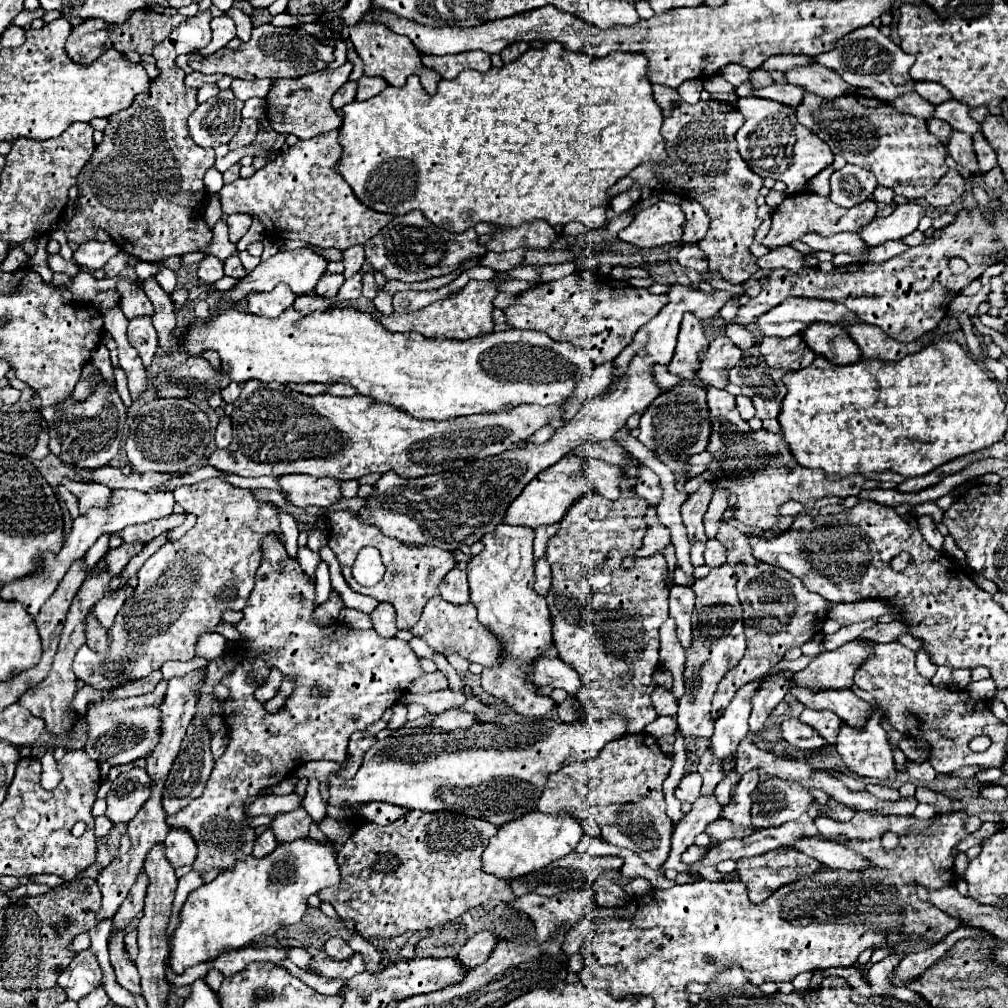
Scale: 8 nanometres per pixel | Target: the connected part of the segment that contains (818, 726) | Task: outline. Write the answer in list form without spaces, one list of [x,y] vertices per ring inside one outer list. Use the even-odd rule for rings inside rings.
[[[804,708],[804,712],[800,714],[800,720],[808,726],[812,726],[814,730],[818,730],[818,734],[822,738],[826,738],[832,746],[834,746],[834,740],[838,736],[838,730],[842,726],[842,720],[830,712],[830,710],[810,710],[810,708]]]

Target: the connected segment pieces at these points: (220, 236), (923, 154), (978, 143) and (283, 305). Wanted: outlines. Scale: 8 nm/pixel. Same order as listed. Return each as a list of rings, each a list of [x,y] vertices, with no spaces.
[[[222,220],[214,226],[210,244],[206,248],[200,248],[198,252],[202,252],[202,254],[214,254],[220,260],[226,260],[228,256],[232,256],[236,252],[236,246],[228,240],[228,226]]]
[[[806,92],[806,96],[802,98],[802,104],[796,108],[796,116],[798,116],[798,122],[804,124],[806,128],[810,128],[816,136],[820,136],[832,148],[834,154],[842,154],[846,158],[846,162],[862,166],[866,170],[872,170],[880,186],[892,188],[896,194],[902,194],[910,200],[924,198],[926,192],[948,170],[948,166],[944,164],[946,146],[928,132],[926,120],[908,116],[908,114],[900,114],[882,100],[866,98],[860,94],[846,94],[846,96],[838,96],[834,100],[824,100],[822,96],[818,98],[816,94]]]
[[[976,132],[972,138],[974,138],[974,152],[976,152],[976,158],[980,164],[978,172],[974,176],[980,176],[980,174],[986,174],[988,170],[992,170],[996,166],[996,152],[990,148],[986,138],[980,136],[980,132]]]
[[[278,284],[272,292],[264,294],[250,294],[248,298],[248,310],[256,316],[268,316],[276,318],[280,316],[286,308],[290,308],[296,300],[296,294],[286,288],[286,284]]]

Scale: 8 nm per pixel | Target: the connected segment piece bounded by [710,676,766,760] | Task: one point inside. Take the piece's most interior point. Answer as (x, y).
(730, 728)

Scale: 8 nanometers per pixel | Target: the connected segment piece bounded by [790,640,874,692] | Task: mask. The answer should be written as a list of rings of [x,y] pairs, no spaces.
[[[854,640],[836,650],[820,652],[804,670],[796,672],[790,682],[792,686],[802,686],[812,692],[848,688],[854,680],[854,672],[860,668],[862,660],[872,652],[874,644]]]

